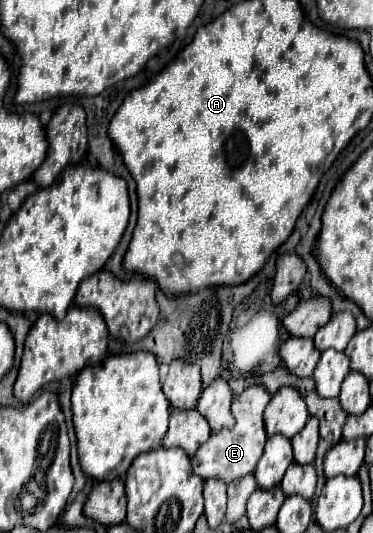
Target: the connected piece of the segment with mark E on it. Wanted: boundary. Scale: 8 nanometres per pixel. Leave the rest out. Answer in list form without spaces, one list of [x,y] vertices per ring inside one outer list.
[[[250,385],[244,389],[238,397],[232,401],[232,417],[234,427],[224,427],[218,433],[212,433],[210,439],[200,445],[200,449],[192,457],[192,469],[198,477],[218,477],[224,483],[230,483],[234,479],[240,479],[254,471],[258,457],[262,455],[264,443],[266,443],[266,427],[264,427],[264,409],[270,401],[270,393],[264,389],[264,385]]]

